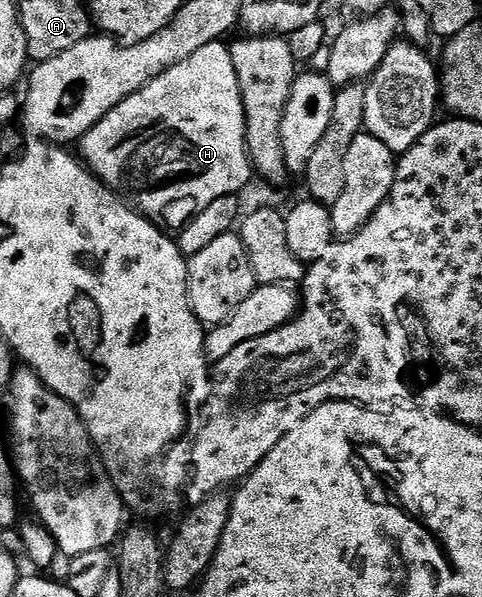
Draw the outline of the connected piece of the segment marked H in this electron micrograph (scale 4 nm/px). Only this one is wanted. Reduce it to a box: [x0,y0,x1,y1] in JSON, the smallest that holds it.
[80,40,252,230]

